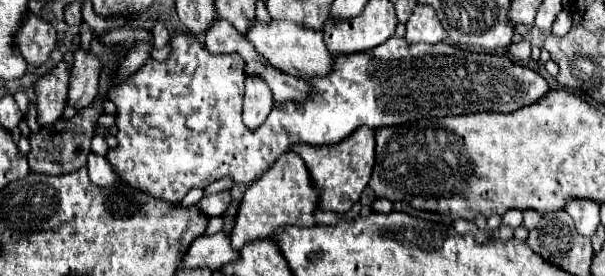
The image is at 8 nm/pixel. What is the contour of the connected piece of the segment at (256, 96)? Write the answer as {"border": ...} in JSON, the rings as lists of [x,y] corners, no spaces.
{"border":[[[247,75],[245,99],[243,99],[243,121],[249,129],[257,129],[273,109],[273,93],[259,75]]]}

